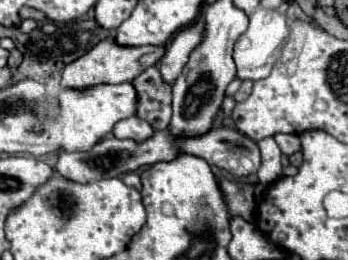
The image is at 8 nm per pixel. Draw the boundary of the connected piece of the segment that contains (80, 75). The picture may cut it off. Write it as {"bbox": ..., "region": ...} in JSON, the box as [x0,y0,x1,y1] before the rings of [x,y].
{"bbox":[60,39,164,91],"region":[[[104,39],[92,51],[88,51],[80,59],[76,59],[74,63],[64,67],[60,85],[66,89],[82,91],[82,89],[90,89],[90,87],[100,85],[100,83],[118,85],[118,83],[134,81],[142,71],[152,67],[162,57],[162,53],[164,53],[162,47],[118,47],[114,43],[114,39]]]}

